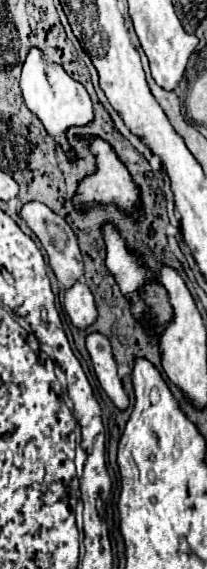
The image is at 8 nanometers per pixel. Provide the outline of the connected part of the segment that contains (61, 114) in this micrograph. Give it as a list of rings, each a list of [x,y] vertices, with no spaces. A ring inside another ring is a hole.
[[[36,46],[30,48],[26,62],[22,66],[20,88],[28,110],[42,122],[46,134],[56,142],[56,146],[60,146],[66,152],[72,152],[72,146],[66,138],[68,128],[88,126],[94,120],[94,106],[86,88],[70,74],[66,74],[66,70],[60,64],[46,64],[42,50]]]

